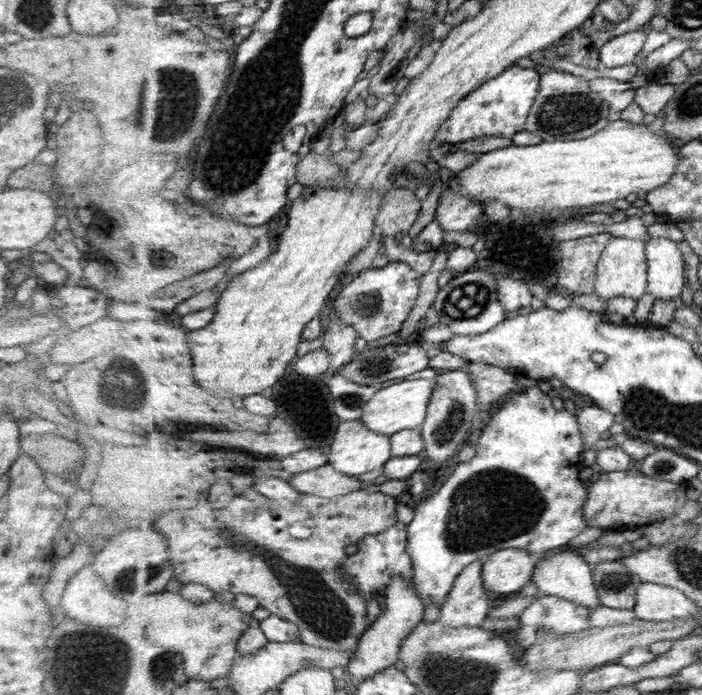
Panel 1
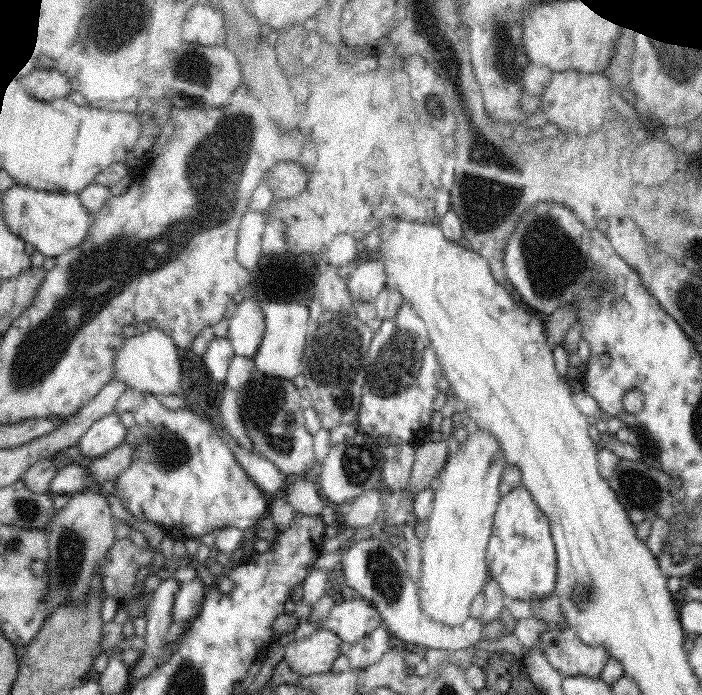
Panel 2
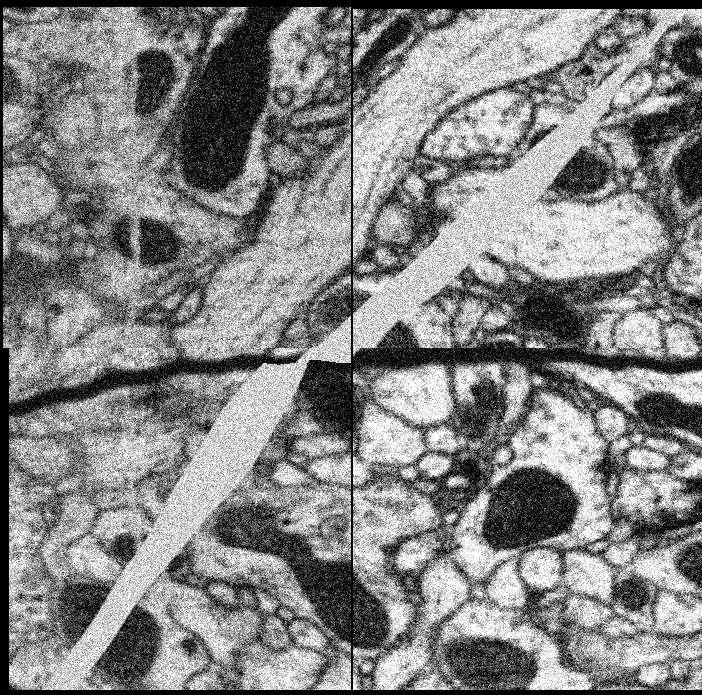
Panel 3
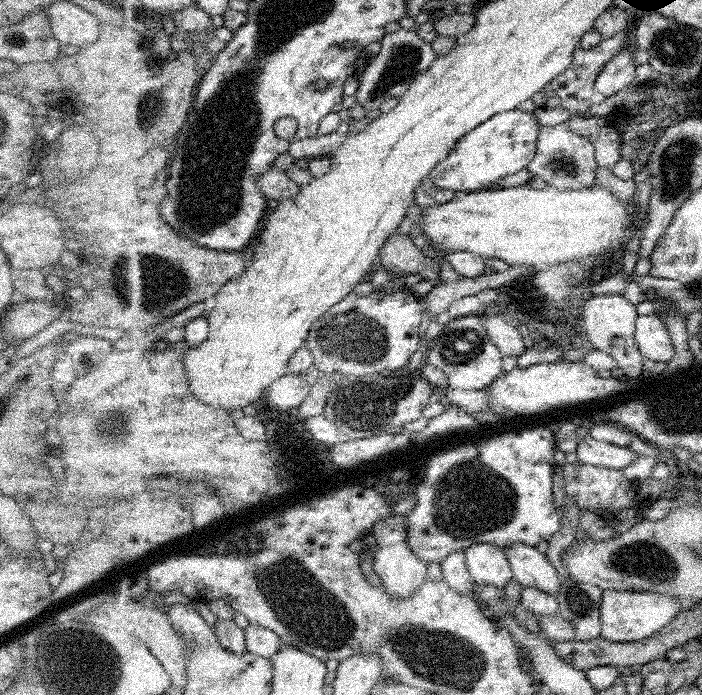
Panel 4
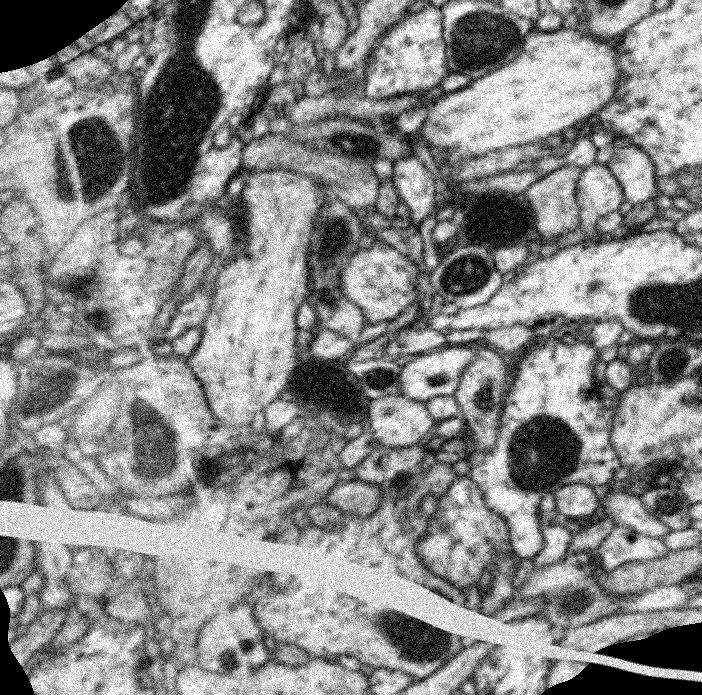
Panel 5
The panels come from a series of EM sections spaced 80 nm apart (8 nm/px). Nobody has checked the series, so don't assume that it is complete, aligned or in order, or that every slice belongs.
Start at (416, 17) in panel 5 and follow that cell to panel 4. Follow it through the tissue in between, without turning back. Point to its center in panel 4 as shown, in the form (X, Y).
(507, 144)

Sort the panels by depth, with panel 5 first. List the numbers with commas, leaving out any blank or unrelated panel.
5, 1, 3, 4, 2

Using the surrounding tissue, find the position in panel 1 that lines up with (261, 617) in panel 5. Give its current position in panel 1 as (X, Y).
(177, 547)

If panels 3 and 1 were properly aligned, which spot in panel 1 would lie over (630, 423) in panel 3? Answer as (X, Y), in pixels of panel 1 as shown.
(611, 425)

